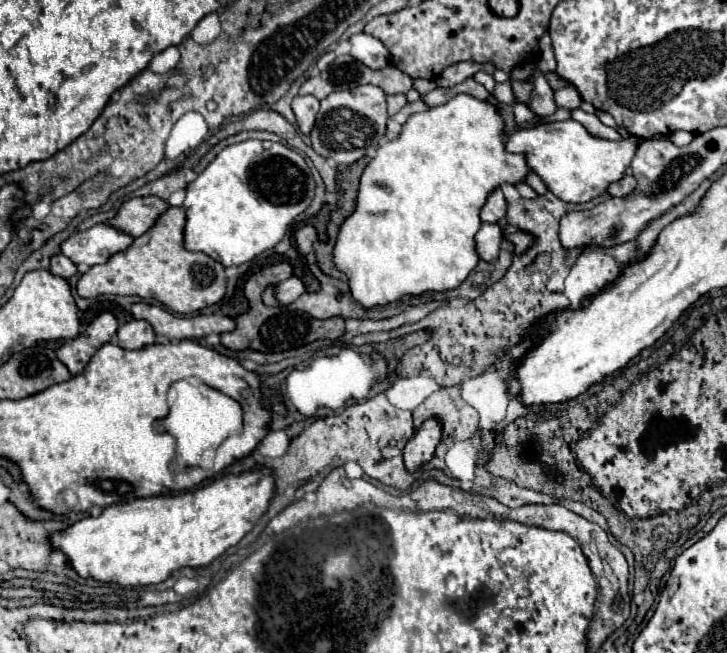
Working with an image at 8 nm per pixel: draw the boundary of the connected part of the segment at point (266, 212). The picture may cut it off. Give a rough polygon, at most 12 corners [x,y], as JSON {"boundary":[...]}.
{"boundary":[[282,143],[224,147],[184,245],[224,267],[282,241],[316,181]]}

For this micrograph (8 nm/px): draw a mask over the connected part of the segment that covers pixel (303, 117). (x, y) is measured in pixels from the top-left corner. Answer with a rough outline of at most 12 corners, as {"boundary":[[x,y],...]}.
{"boundary":[[312,95],[294,97],[292,109],[298,127],[308,135],[318,113]]}

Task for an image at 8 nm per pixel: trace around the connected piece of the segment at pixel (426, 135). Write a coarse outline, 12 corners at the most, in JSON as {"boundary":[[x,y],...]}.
{"boundary":[[496,105],[410,115],[334,263],[364,307],[460,287],[532,169]]}

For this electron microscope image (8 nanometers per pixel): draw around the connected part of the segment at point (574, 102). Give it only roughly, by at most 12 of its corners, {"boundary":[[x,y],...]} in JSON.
{"boundary":[[574,85],[554,93],[556,105],[568,111],[580,107]]}

